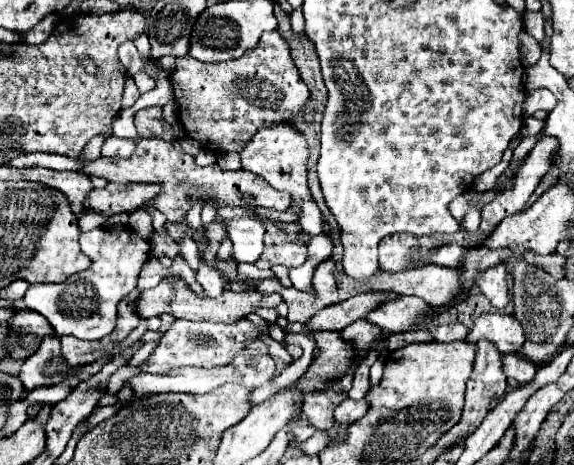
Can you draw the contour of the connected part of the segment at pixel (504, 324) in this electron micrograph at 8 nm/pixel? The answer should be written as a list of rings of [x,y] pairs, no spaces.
[[[482,314],[476,318],[474,328],[470,330],[466,342],[476,344],[478,340],[486,338],[488,342],[494,342],[496,350],[506,352],[518,352],[524,344],[524,332],[514,316],[506,314]]]

